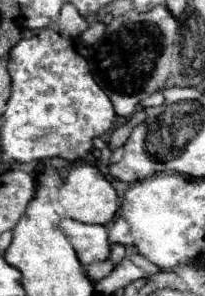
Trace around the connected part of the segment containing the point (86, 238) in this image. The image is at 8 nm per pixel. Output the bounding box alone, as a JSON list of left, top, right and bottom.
[61,217,109,265]

